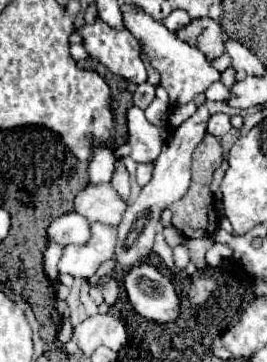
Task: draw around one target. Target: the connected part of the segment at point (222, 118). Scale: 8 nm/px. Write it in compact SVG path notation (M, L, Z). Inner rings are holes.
M214 113L214 115L210 115L210 119L208 119L208 129L206 129L206 133L210 133L210 135L214 135L214 137L222 137L224 133L228 133L230 131L230 117L228 115L224 115L224 113Z

